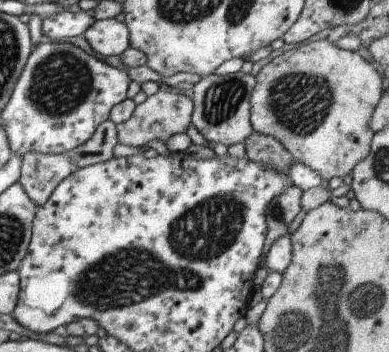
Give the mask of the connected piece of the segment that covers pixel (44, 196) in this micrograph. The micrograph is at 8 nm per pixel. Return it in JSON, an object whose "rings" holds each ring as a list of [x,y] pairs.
{"rings":[[[111,120],[101,122],[99,127],[92,133],[92,136],[80,146],[75,149],[60,153],[60,154],[42,154],[39,152],[27,152],[22,157],[20,176],[18,182],[23,186],[27,192],[30,200],[39,207],[42,206],[51,197],[53,190],[72,173],[80,169],[95,165],[107,163],[113,159],[113,149],[118,143],[118,133],[116,124]]]}

